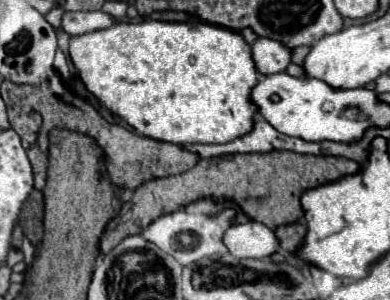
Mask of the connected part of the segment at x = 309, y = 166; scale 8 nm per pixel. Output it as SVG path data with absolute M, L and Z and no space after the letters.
M270 151L270 153L248 153L248 155L202 159L198 161L196 167L188 169L186 173L166 177L166 179L152 179L144 183L142 189L134 191L134 195L124 203L120 215L108 223L100 239L100 251L108 253L124 237L138 235L156 217L178 211L184 205L204 195L236 201L250 219L260 221L270 229L278 227L276 235L280 237L280 225L298 223L304 217L304 209L300 205L300 197L304 191L320 187L324 183L338 181L346 175L356 175L360 169L362 165L350 159L300 155L292 151Z

